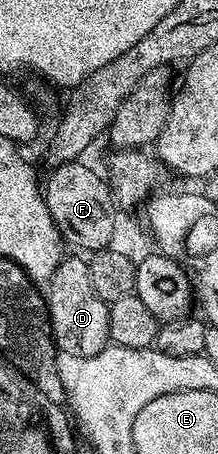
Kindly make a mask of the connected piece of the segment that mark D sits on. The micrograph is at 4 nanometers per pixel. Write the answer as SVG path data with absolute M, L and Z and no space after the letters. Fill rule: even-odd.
M62 257L59 268L55 268L55 276L47 284L47 301L49 303L49 319L53 325L53 339L57 342L57 349L62 355L70 354L73 360L90 358L103 348L110 345L109 341L109 303L97 295L95 288L91 288L89 264L84 257Z

